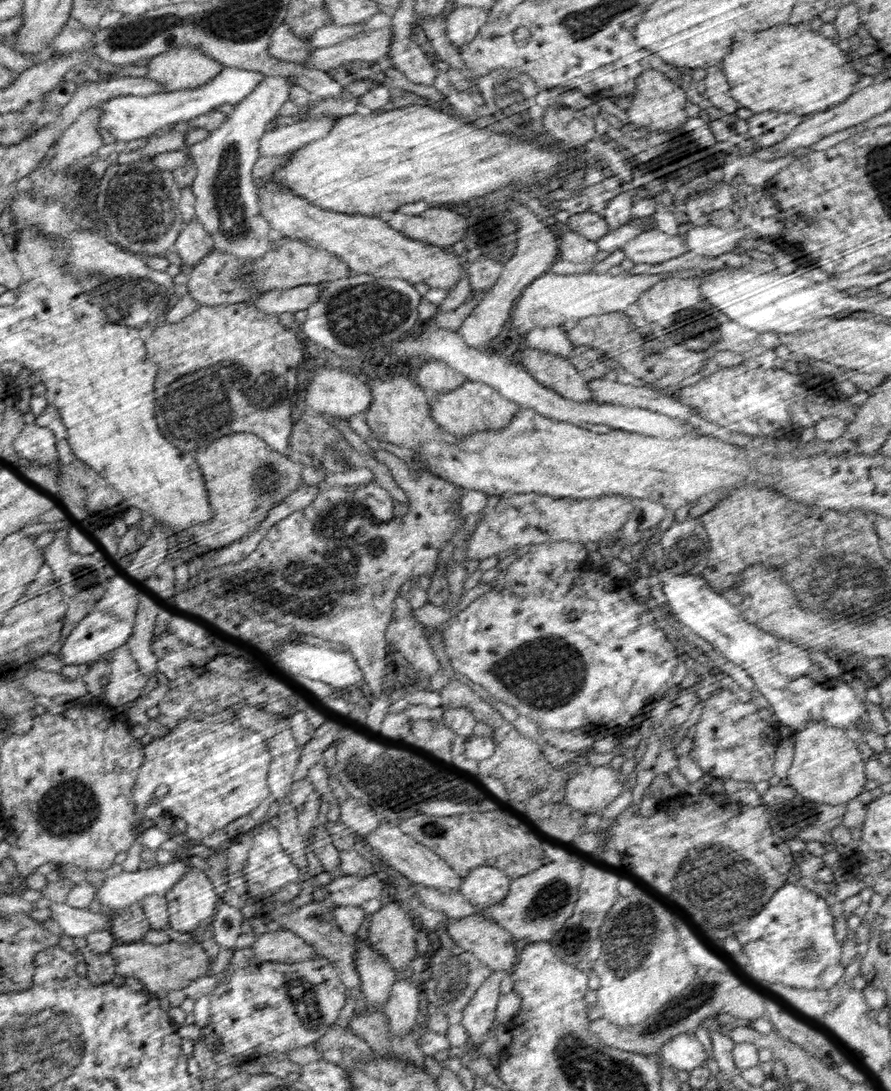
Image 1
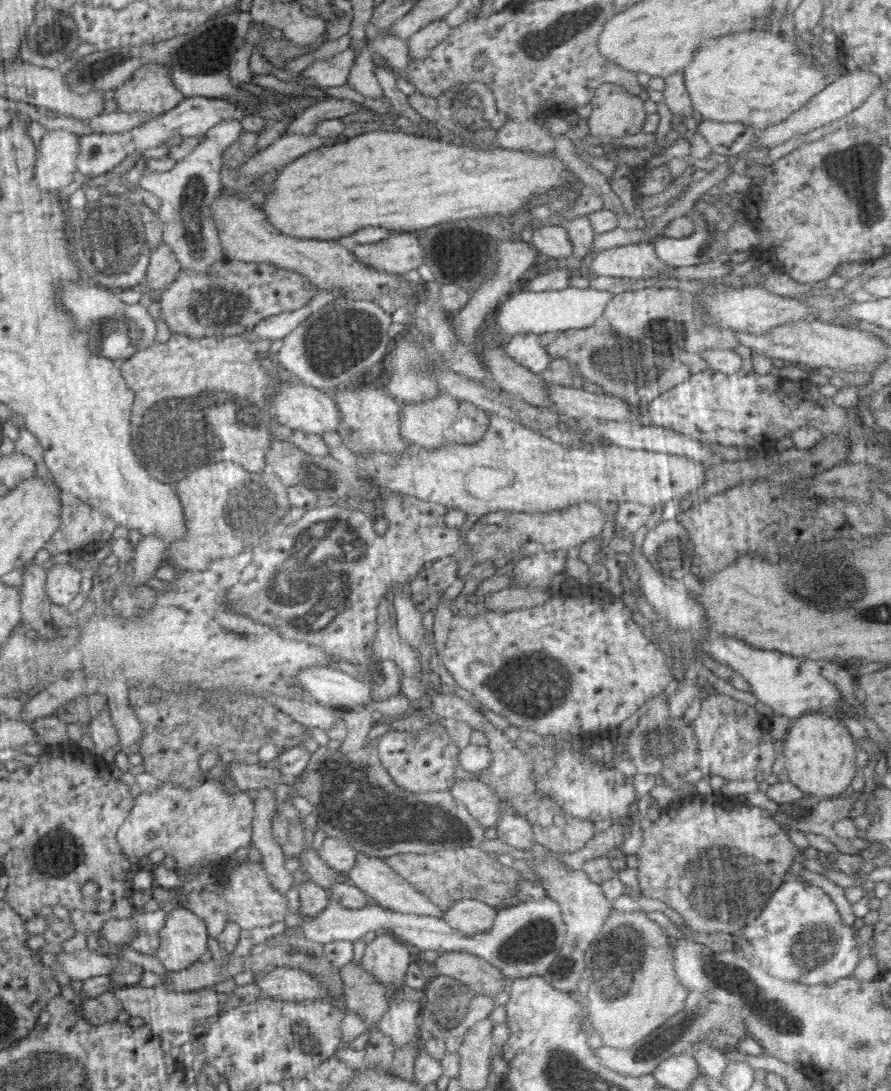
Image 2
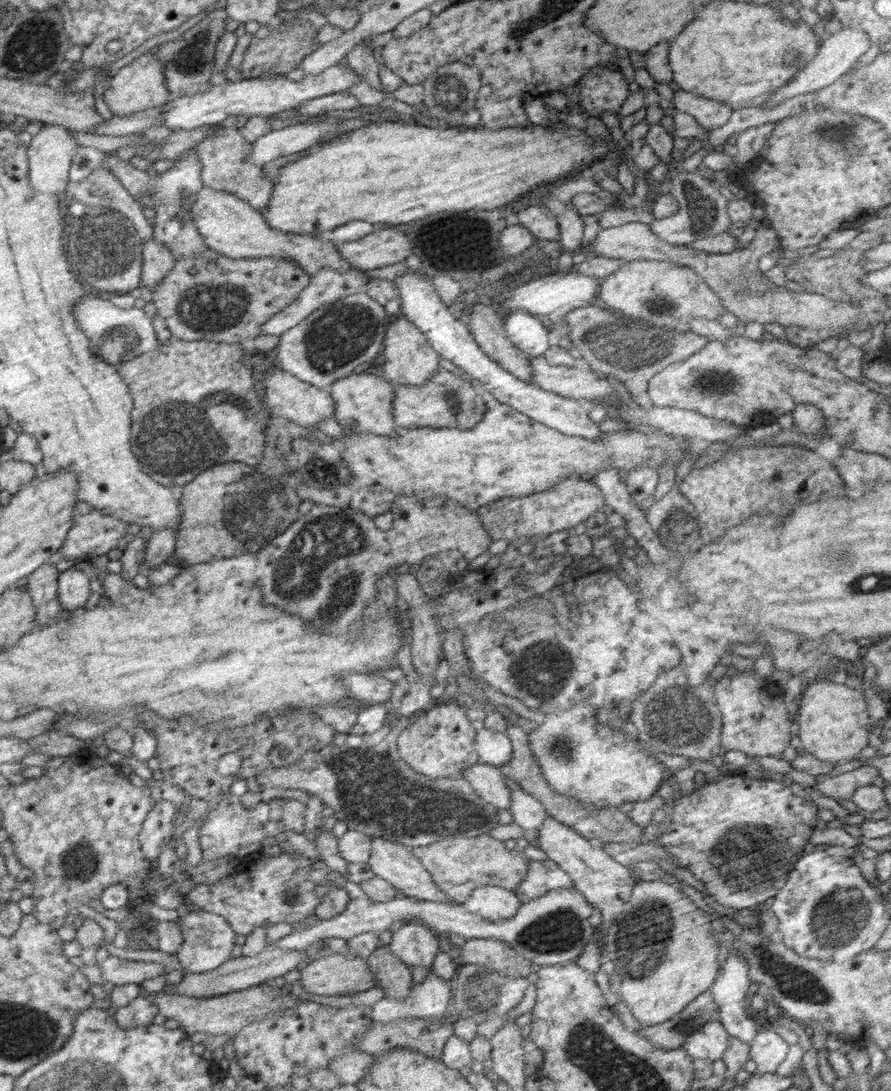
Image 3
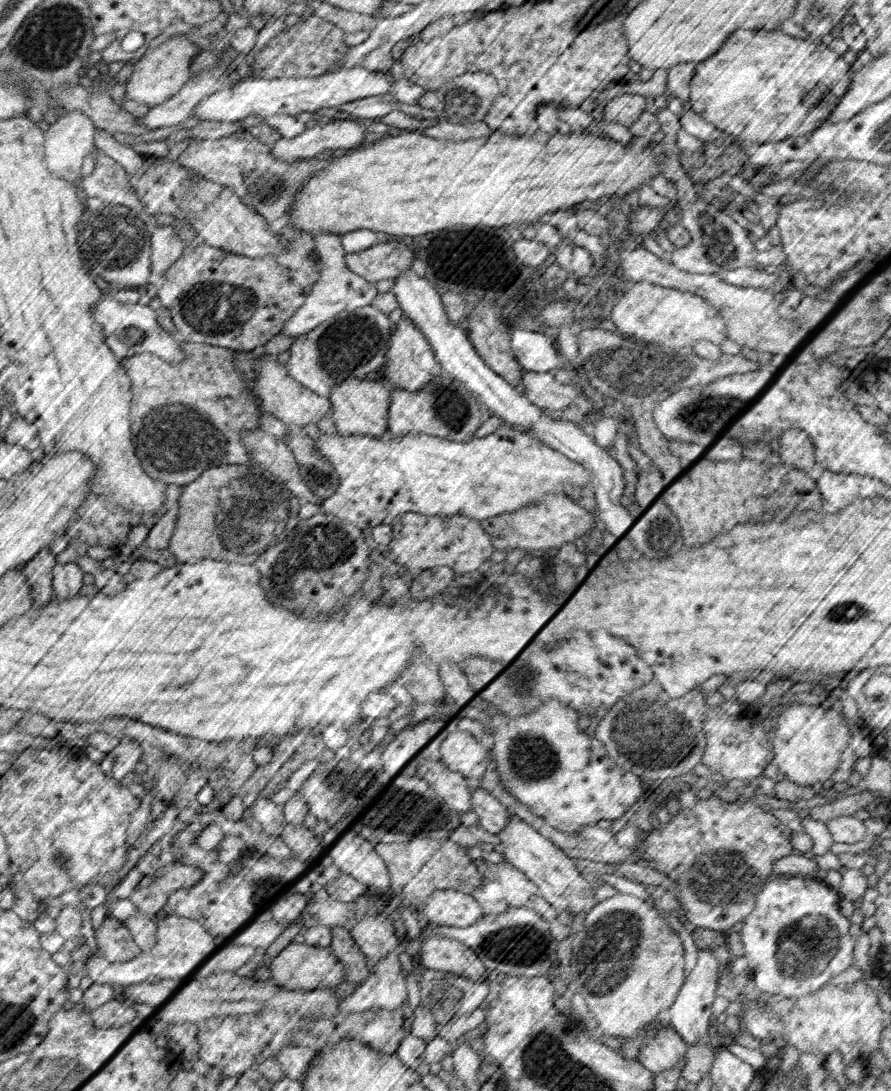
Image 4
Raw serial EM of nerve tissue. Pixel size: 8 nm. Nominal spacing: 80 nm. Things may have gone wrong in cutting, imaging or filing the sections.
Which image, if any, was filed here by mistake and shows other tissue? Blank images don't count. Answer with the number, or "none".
none

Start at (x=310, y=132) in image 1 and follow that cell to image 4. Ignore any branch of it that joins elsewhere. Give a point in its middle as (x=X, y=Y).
(x=323, y=138)

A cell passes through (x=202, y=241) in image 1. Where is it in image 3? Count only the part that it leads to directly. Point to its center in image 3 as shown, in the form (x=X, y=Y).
(x=157, y=260)

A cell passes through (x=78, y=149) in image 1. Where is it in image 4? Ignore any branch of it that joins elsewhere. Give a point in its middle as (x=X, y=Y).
(x=69, y=140)

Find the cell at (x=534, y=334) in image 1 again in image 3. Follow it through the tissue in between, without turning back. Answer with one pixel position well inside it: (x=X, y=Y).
(x=527, y=332)

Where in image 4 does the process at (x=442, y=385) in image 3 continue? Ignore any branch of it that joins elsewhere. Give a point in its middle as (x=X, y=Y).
(x=445, y=408)

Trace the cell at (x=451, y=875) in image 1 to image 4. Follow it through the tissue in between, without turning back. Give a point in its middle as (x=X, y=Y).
(x=354, y=855)

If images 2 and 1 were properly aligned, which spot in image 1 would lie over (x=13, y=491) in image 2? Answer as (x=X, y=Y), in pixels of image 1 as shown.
(x=28, y=459)

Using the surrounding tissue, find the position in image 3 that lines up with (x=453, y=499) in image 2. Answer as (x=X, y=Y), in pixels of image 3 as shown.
(x=458, y=488)

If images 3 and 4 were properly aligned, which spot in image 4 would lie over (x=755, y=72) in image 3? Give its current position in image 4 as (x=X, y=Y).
(x=777, y=105)

